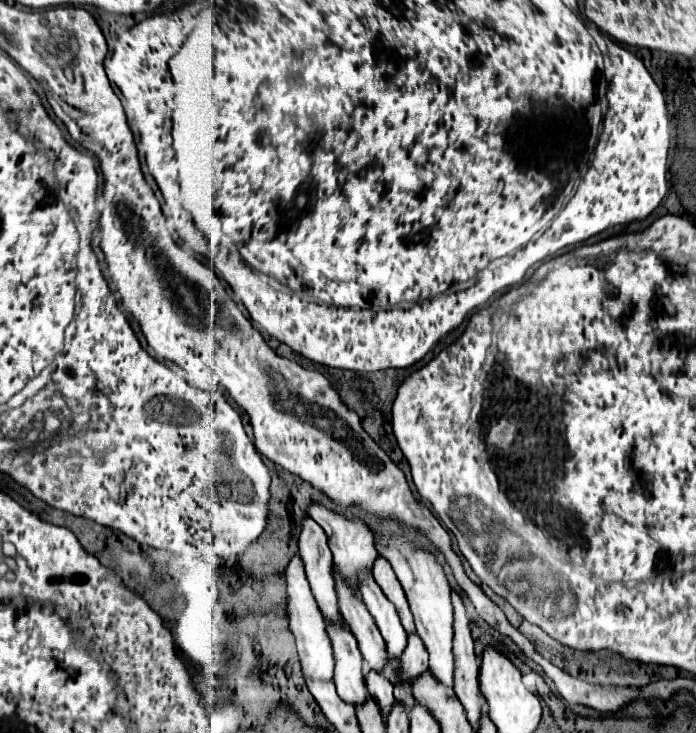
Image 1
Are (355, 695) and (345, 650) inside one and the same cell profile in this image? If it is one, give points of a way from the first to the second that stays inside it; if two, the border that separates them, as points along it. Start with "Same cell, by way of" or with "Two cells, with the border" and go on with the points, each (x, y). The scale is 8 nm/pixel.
Same cell, by way of (350, 673)

